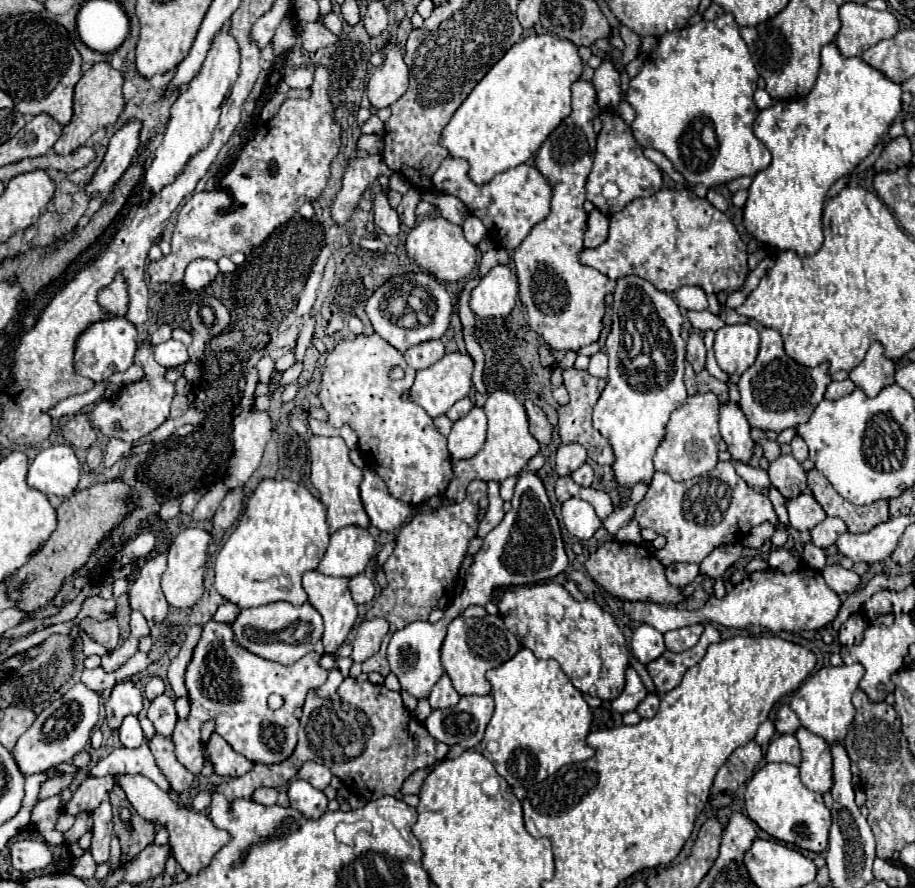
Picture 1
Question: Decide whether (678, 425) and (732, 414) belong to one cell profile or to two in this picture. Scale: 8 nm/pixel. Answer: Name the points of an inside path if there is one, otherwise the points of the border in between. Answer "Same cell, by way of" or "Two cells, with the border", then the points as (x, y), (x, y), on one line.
Two cells, with the border (721, 404), (718, 413), (721, 439)

